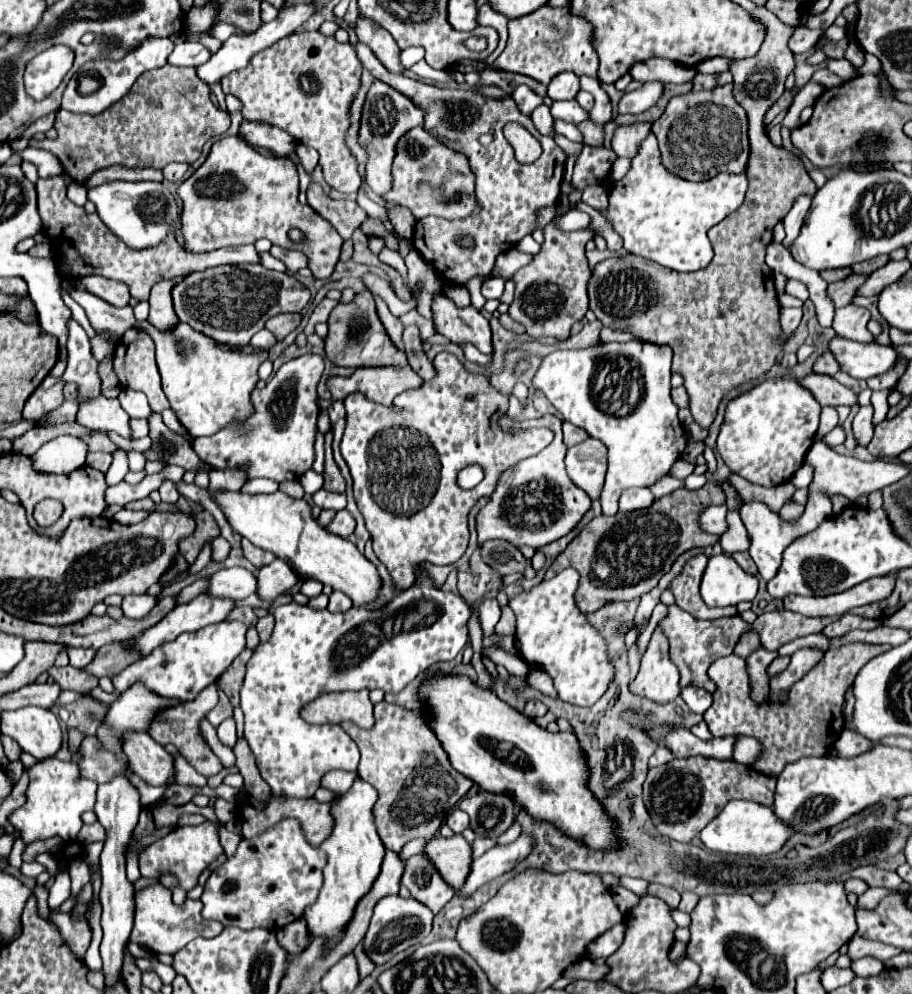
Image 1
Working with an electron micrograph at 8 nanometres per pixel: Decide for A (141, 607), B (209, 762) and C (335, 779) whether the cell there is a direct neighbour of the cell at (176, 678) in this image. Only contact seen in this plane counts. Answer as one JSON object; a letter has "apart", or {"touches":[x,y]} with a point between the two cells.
{"A":"apart","B":{"touches":[197,694]},"C":"apart"}

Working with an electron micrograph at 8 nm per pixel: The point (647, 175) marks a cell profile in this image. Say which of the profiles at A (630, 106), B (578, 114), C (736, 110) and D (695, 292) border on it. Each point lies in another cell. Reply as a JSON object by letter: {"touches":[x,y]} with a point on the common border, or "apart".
{"A":"apart","B":"apart","C":{"touches":[682,177]},"D":{"touches":[707,237]}}

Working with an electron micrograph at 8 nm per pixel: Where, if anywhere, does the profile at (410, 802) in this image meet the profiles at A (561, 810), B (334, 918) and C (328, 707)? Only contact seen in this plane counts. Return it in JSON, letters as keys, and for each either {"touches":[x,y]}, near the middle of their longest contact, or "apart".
{"A":{"touches":[444,749]},"B":{"touches":[372,809]},"C":{"touches":[359,725]}}

